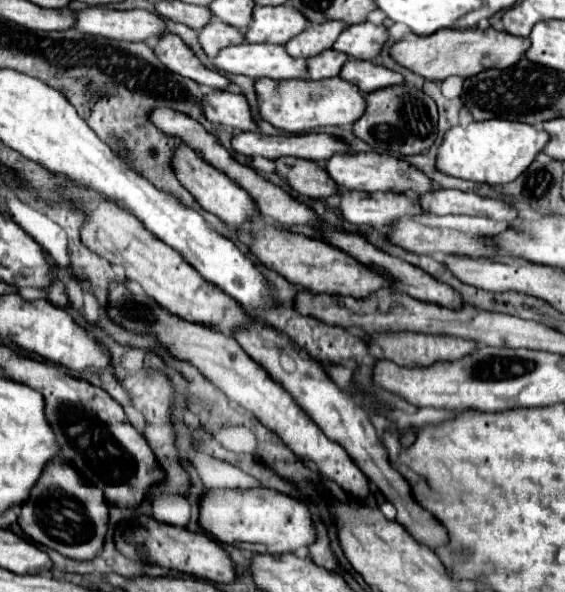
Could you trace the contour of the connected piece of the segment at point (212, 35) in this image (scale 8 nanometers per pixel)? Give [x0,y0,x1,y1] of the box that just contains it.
[198,17,242,57]

